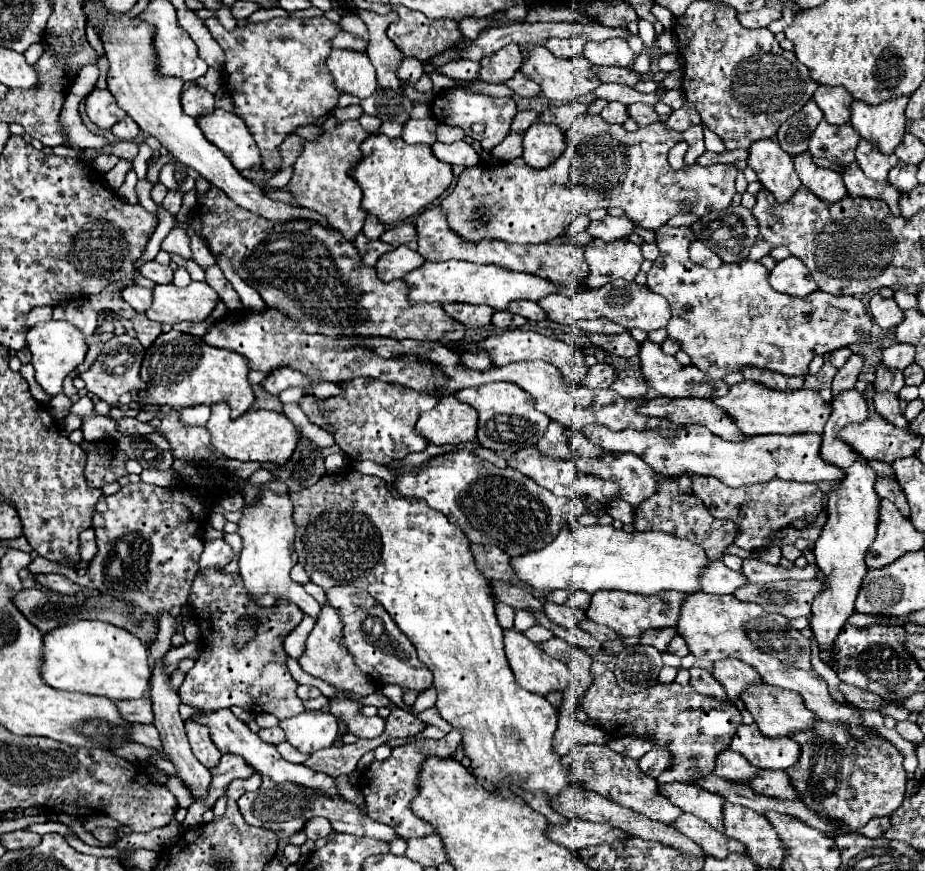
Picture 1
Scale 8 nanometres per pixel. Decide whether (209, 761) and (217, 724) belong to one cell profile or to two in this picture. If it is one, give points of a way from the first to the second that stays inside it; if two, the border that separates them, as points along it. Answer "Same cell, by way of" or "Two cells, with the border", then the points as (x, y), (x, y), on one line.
Two cells, with the border (189, 720), (205, 725), (207, 732), (210, 732), (214, 745), (223, 754)

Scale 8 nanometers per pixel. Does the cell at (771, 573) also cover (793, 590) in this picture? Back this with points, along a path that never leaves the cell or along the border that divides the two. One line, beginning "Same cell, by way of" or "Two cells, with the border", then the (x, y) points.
Two cells, with the border (749, 582), (753, 584), (766, 584), (769, 582), (779, 580), (810, 580), (816, 578)

